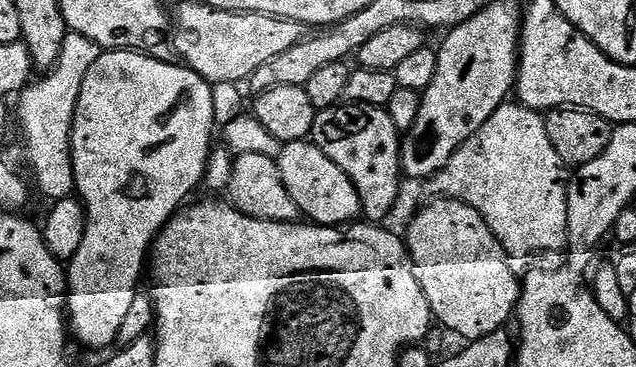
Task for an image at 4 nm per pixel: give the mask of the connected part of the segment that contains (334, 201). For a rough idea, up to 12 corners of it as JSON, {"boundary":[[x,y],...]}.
{"boundary":[[313,140],[287,141],[280,179],[303,218],[346,227],[356,187]]}

